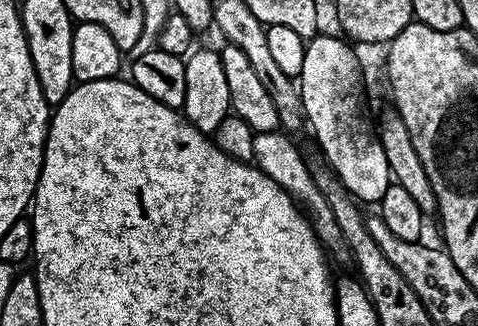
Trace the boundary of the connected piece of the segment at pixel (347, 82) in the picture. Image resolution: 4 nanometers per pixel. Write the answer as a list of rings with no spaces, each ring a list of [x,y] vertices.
[[[317,34],[306,42],[304,64],[297,77],[303,116],[323,153],[322,158],[358,202],[378,203],[393,180],[378,132],[365,113],[365,76],[354,48],[341,37]]]

